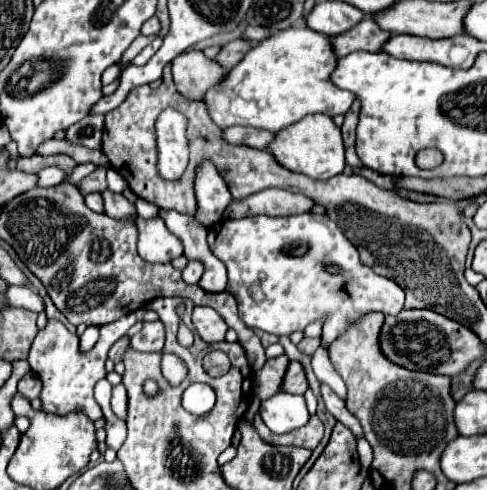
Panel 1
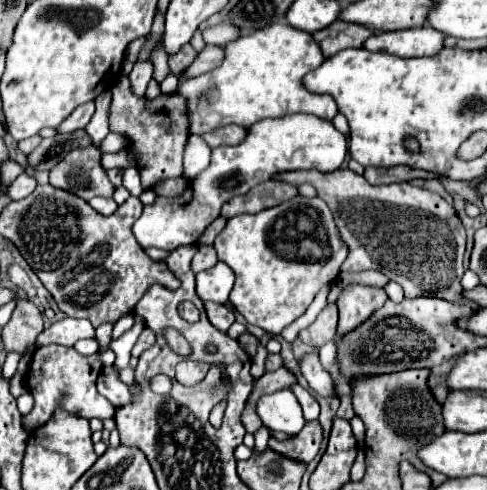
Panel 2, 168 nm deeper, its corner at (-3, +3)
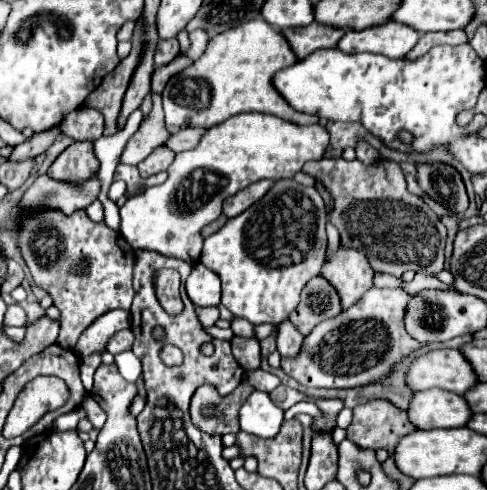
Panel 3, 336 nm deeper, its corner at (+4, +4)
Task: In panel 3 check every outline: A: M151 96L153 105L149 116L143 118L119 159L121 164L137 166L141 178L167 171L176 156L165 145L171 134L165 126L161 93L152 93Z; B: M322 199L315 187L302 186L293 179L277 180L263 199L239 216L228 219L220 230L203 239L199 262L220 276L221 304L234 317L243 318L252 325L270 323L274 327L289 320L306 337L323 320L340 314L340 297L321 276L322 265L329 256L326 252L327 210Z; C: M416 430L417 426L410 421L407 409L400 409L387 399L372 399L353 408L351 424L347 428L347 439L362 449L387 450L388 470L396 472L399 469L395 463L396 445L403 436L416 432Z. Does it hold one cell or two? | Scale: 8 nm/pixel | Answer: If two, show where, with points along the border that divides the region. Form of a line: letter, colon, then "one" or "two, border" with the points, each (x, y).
A: two, border (164, 145), (158, 145), (136, 165)
B: two, border (320, 275), (314, 275), (304, 285), (300, 293), (300, 301), (289, 314), (289, 319)
C: one

